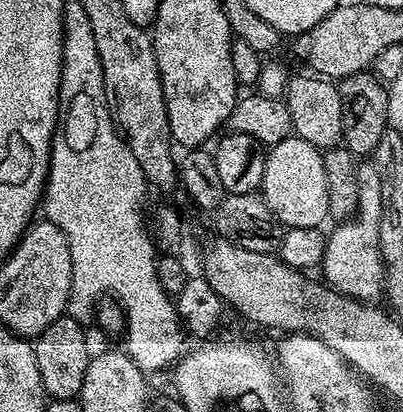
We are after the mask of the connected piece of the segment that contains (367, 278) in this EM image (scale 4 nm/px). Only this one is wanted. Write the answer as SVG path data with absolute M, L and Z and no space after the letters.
M361 161L357 164L357 184L359 201L357 211L352 217L338 222L337 228L328 232L325 241L325 256L319 268L324 282L334 291L341 292L351 299L377 301L385 290L385 261L380 255L379 223L383 213L382 185L378 170L372 161Z

